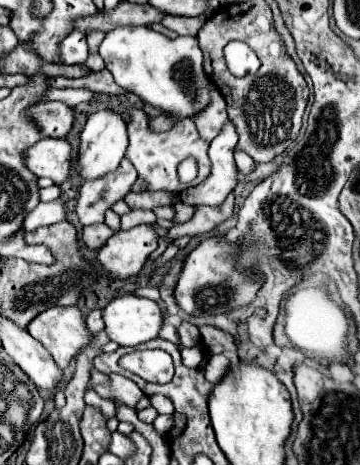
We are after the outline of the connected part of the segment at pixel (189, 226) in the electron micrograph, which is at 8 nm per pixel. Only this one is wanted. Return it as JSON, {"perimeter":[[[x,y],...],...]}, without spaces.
{"perimeter":[[[231,193],[225,203],[221,207],[212,207],[208,205],[199,205],[195,208],[193,219],[181,225],[175,225],[173,229],[167,231],[167,237],[159,239],[159,247],[149,255],[149,259],[157,259],[171,241],[175,241],[177,237],[185,237],[185,235],[201,235],[211,231],[215,225],[219,225],[221,221],[229,219],[233,215],[233,207],[235,207],[235,193]]]}

